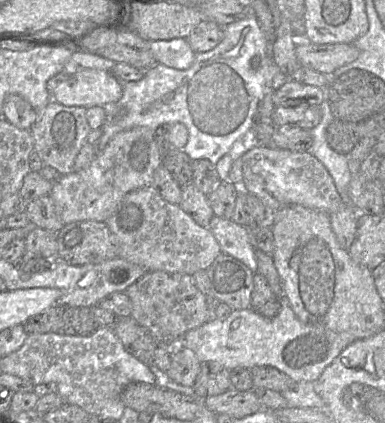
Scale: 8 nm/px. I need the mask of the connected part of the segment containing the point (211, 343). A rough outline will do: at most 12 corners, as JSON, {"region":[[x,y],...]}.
{"region":[[233,310],[184,334],[201,363],[270,366],[315,382],[355,340],[309,325]]}

